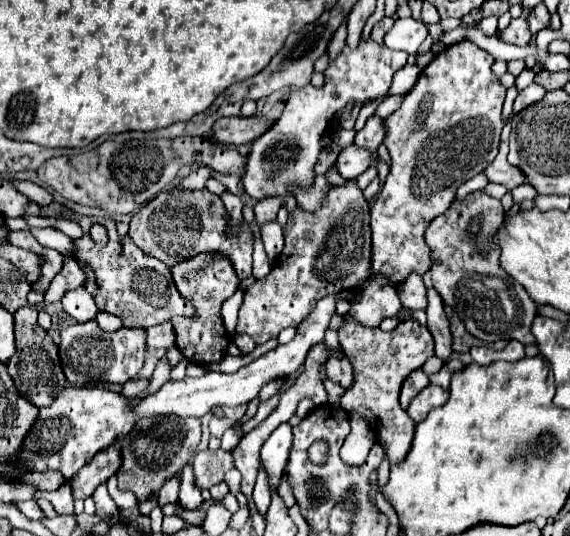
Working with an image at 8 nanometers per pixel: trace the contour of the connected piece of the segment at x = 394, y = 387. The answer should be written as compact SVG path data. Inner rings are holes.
M345 315L343 325L339 327L339 343L345 357L353 363L353 387L347 387L341 397L341 407L345 407L345 411L357 411L371 425L391 465L401 463L411 449L415 423L409 419L409 413L401 409L399 391L405 377L433 357L433 337L429 329L409 319L405 323L401 321L391 333L385 333L379 327L361 327Z

